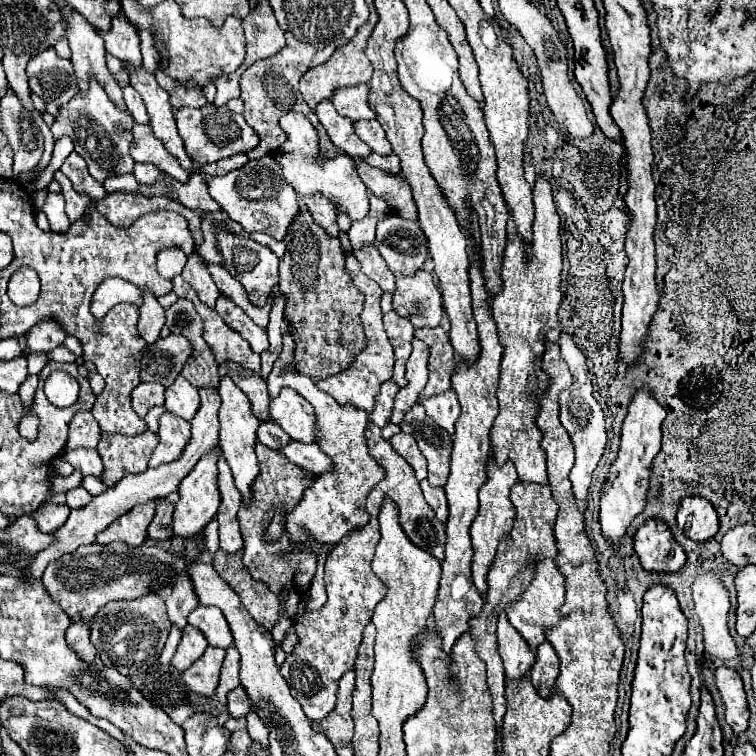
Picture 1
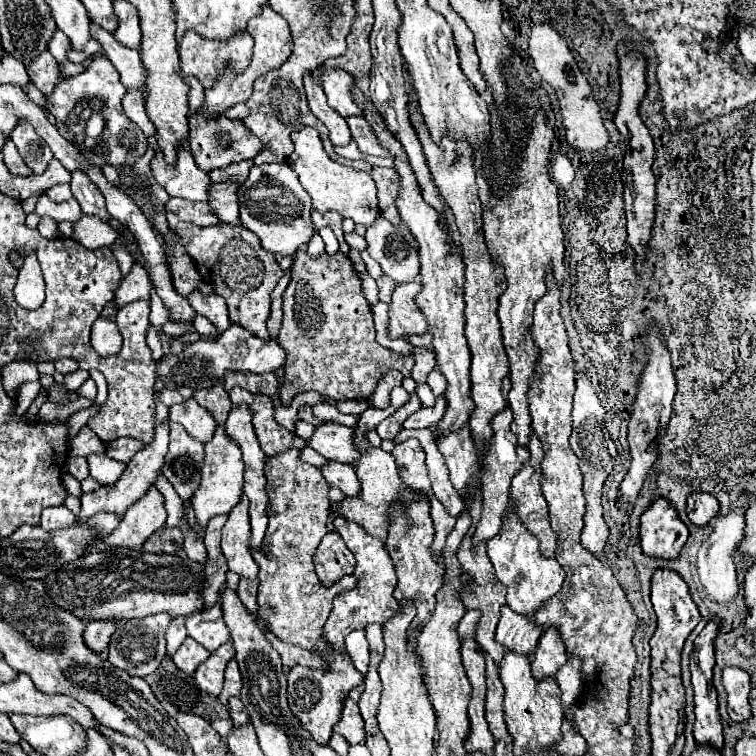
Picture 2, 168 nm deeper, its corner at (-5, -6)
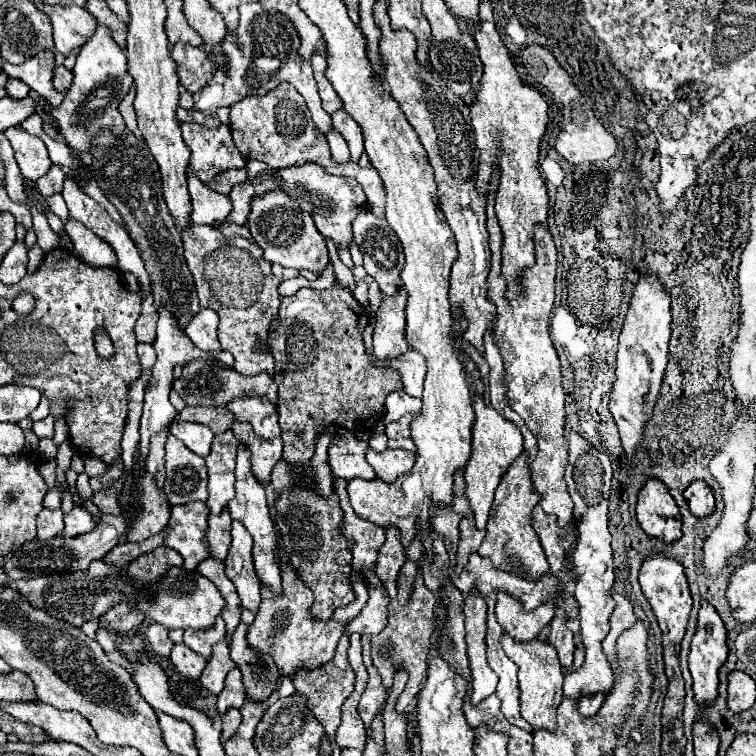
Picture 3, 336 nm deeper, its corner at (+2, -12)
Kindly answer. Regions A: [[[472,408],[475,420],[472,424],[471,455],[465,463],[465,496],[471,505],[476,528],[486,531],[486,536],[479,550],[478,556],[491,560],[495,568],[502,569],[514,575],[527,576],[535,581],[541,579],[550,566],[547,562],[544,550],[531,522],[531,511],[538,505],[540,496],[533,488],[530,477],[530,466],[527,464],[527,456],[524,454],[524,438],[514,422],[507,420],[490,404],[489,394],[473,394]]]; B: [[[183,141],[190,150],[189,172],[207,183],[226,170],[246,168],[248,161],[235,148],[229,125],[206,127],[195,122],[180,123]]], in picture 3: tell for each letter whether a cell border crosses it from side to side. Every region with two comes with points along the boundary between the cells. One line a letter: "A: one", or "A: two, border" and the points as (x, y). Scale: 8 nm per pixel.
A: two, border (523, 453), (510, 464), (495, 488), (485, 524), (486, 530)
B: one

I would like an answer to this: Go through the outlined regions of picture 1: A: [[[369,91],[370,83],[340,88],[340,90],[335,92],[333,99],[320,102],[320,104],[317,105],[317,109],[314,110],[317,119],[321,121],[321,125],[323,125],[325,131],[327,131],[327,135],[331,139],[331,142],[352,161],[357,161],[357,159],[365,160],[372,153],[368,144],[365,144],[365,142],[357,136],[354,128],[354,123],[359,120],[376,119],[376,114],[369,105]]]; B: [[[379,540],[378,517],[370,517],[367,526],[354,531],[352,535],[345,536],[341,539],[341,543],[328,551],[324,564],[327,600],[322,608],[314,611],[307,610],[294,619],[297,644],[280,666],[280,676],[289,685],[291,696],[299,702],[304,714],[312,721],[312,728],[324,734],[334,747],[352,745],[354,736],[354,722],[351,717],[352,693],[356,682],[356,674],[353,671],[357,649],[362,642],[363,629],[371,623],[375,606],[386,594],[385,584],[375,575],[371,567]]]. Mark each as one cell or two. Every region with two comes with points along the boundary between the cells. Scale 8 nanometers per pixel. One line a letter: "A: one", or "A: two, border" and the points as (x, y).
A: two, border (330, 100), (332, 106), (339, 114), (349, 117), (354, 122)
B: two, border (352, 672), (349, 670), (338, 681), (334, 706), (321, 719), (312, 721)

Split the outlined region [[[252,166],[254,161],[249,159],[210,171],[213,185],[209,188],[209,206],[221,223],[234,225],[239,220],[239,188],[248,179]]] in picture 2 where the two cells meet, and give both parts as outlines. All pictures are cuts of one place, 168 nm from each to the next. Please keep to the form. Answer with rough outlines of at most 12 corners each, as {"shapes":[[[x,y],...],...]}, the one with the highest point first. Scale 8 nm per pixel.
{"shapes":[[[253,159],[210,171],[212,183],[244,183]],[[241,182],[213,183],[209,206],[221,223],[239,220]]]}

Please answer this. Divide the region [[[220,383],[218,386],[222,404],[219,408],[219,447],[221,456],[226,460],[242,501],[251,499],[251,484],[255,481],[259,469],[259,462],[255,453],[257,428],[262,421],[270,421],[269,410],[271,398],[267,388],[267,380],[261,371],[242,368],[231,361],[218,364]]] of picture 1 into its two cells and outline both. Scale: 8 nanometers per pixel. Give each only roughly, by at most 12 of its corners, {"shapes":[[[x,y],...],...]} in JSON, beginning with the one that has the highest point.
{"shapes":[[[231,361],[218,364],[249,397],[258,420],[270,421],[271,398],[261,371]],[[229,376],[218,386],[219,447],[242,501],[259,462],[249,397]]]}

